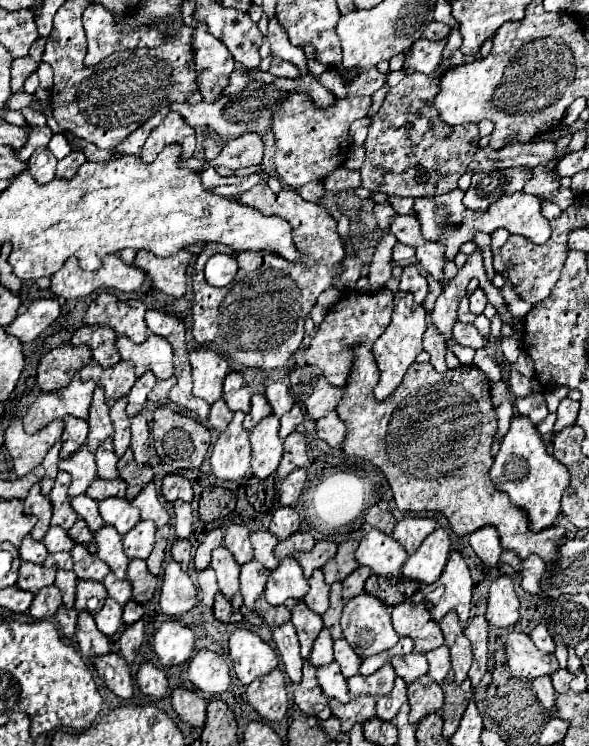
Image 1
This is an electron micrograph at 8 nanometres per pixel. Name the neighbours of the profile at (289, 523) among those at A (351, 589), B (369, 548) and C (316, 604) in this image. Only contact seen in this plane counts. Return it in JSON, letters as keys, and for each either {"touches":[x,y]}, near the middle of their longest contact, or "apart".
{"A":"apart","B":"apart","C":"apart"}

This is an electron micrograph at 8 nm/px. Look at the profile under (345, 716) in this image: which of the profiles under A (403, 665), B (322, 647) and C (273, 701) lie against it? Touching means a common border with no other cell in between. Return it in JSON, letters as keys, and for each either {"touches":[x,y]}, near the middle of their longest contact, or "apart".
{"A":"apart","B":"apart","C":"apart"}

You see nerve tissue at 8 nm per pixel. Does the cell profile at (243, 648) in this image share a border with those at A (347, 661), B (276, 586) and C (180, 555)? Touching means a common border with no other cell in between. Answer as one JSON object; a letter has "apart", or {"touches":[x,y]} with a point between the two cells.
{"A":"apart","B":"apart","C":"apart"}

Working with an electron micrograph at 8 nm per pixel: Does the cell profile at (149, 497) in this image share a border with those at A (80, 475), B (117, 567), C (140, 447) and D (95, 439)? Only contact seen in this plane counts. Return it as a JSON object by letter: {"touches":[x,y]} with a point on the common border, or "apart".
{"A":"apart","B":"apart","C":"apart","D":"apart"}

